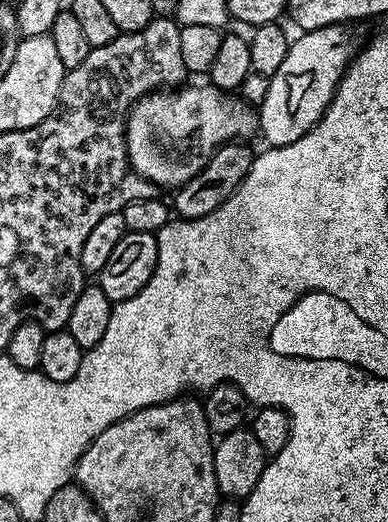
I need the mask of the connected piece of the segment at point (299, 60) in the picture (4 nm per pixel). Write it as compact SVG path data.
M332 24L301 32L290 43L287 58L279 70L269 77L266 98L259 106L259 132L265 135L265 144L280 146L290 144L307 134L321 120L337 89L341 75L345 73L355 55L355 47L349 41L348 27Z

